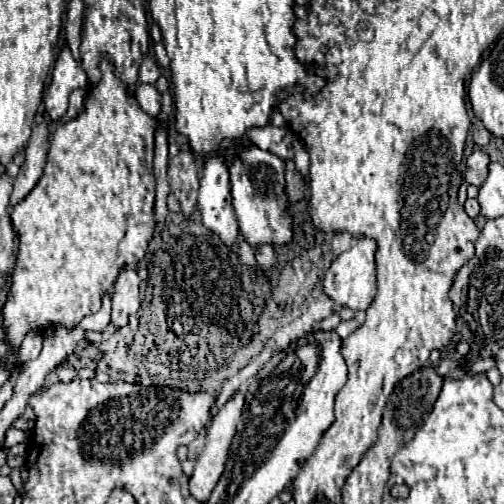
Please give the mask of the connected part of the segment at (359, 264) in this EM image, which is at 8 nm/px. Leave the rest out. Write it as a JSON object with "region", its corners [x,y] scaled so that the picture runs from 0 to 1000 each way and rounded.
{"region":[[[712,474],[712,482],[704,482],[696,494],[681,498],[661,522],[657,530],[649,534],[645,542],[645,554],[641,554],[641,573],[645,581],[665,597],[673,601],[677,609],[692,609],[700,617],[724,617],[740,589],[744,589],[744,577],[748,577],[748,558],[744,558],[744,498],[748,498],[748,486],[740,474]]]}

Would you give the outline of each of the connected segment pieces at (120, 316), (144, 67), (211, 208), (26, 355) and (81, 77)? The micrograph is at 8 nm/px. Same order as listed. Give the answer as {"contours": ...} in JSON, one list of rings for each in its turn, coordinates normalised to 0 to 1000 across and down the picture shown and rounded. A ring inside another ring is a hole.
{"contours":[[[[244,534],[228,569],[224,569],[224,617],[220,617],[220,641],[228,653],[252,645],[252,633],[260,621],[272,621],[276,613],[276,550],[264,534]]],[[[288,113],[284,125],[280,125],[280,137],[276,137],[276,165],[296,165],[296,169],[308,169],[308,161],[315,157],[315,133],[308,125],[308,117],[300,113]]],[[[419,312],[407,319],[391,411],[399,419],[403,446],[419,454],[454,494],[474,502],[474,446],[458,407],[454,339],[442,312]]],[[[58,661],[46,673],[42,696],[38,696],[38,720],[50,720],[50,716],[69,712],[81,700],[81,681],[85,681],[85,673],[77,669],[77,661]]],[[[125,93],[105,137],[101,169],[85,196],[89,220],[105,240],[117,240],[129,228],[137,185],[153,173],[173,173],[173,149],[157,133],[157,125],[145,117],[137,93]]]]}

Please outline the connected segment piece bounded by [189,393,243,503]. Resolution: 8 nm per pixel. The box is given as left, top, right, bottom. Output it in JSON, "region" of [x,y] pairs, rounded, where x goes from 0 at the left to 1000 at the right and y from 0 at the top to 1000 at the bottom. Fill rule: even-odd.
{"region":[[[470,780],[427,823],[423,839],[411,851],[407,891],[391,907],[387,935],[375,946],[375,974],[395,998],[411,994],[411,986],[419,982],[419,970],[431,962],[431,954],[442,938],[454,883],[466,863],[466,847],[478,831],[478,815],[482,815],[482,784]]]}

